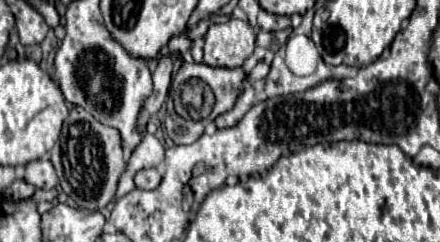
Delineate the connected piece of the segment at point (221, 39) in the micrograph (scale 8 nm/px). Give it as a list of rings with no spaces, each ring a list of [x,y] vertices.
[[[229,20],[209,26],[205,34],[205,64],[215,68],[239,68],[255,50],[255,32],[249,22]]]

